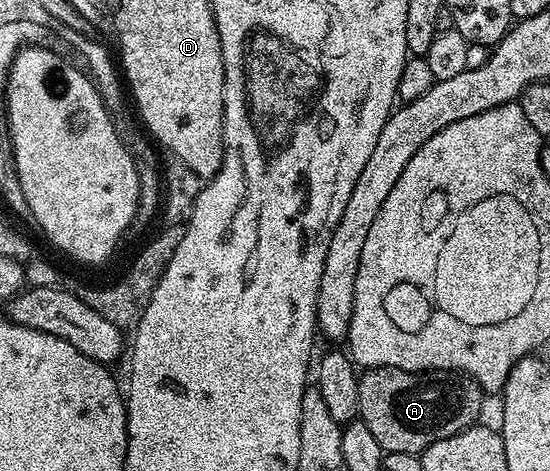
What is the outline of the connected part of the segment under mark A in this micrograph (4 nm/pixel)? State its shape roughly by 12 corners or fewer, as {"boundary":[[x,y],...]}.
{"boundary":[[367,369],[359,419],[385,453],[468,429],[483,390],[459,372]]}

